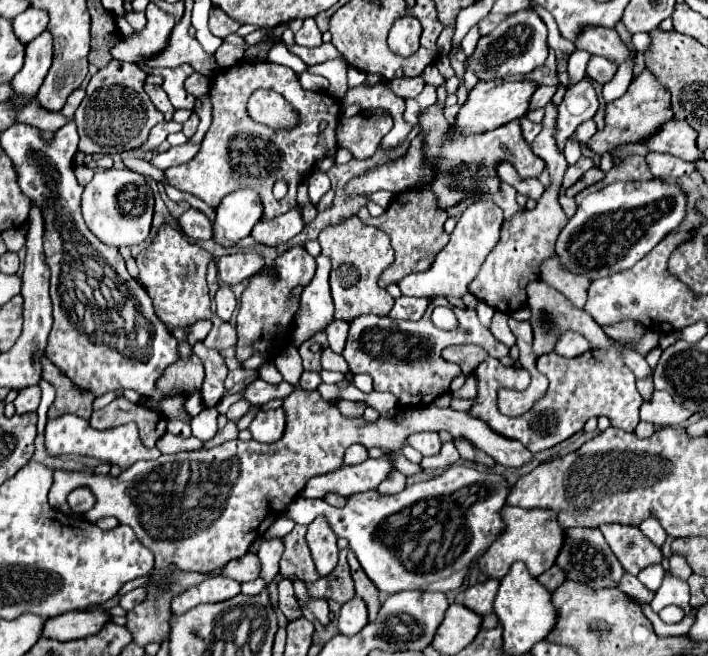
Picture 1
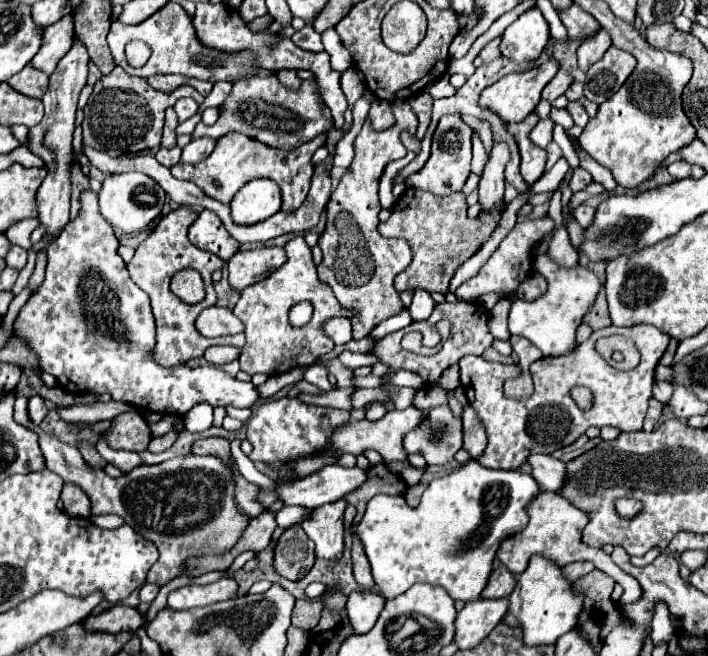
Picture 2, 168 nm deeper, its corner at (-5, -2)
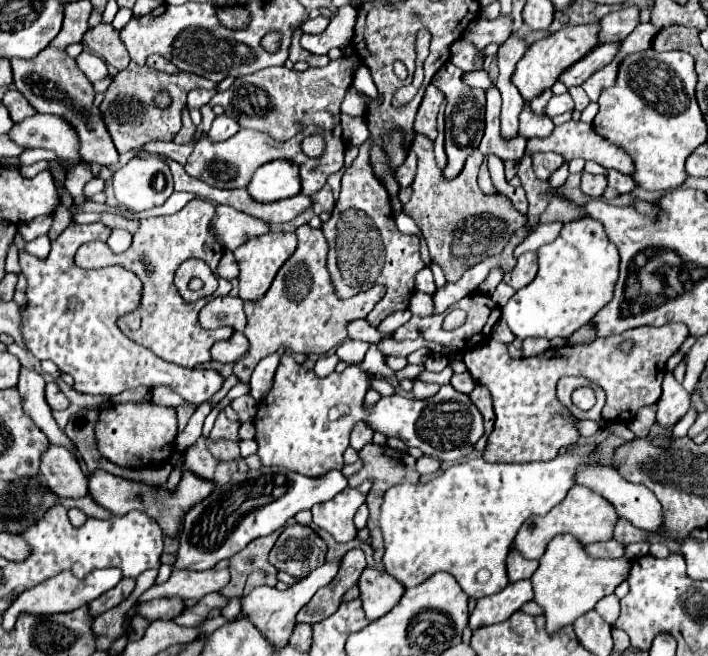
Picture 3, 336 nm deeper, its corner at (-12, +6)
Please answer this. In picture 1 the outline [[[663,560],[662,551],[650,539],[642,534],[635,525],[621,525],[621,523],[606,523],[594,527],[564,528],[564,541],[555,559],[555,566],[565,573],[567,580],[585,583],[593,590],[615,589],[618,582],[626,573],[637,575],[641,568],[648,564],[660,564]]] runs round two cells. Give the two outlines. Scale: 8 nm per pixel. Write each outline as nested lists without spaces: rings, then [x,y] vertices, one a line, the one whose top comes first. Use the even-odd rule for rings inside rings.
[[[606,523],[599,528],[627,573],[635,576],[641,568],[660,564],[663,560],[660,548],[647,539],[638,526]]]
[[[594,527],[564,528],[564,541],[556,556],[555,566],[565,573],[567,580],[585,583],[593,590],[615,589],[627,573],[608,546],[600,528]]]

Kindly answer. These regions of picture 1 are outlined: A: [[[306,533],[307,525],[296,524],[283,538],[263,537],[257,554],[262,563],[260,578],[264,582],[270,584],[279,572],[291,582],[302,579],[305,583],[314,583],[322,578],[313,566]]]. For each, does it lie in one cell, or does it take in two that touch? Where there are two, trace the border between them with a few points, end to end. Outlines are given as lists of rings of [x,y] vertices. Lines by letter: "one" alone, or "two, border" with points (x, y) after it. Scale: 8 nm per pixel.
A: two, border (283, 537), (283, 551), (278, 563), (279, 571)

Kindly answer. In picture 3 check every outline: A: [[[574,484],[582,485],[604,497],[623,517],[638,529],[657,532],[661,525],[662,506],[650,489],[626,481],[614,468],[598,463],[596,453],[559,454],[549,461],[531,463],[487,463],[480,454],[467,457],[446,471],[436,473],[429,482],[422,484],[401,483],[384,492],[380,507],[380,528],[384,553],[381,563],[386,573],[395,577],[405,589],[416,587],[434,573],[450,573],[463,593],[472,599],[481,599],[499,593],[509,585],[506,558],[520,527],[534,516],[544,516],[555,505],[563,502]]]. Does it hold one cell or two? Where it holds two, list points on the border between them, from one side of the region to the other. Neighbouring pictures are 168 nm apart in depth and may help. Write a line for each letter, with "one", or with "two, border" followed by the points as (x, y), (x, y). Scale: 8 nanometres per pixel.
A: two, border (597, 463), (580, 464), (574, 470), (573, 479), (575, 483)

